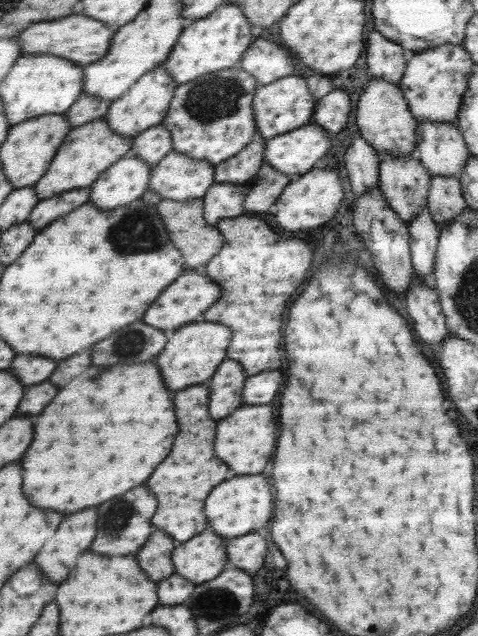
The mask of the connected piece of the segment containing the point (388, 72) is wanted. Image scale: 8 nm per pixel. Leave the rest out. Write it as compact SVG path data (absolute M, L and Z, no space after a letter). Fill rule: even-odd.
M374 28L370 31L364 47L362 65L368 69L370 77L382 78L399 85L404 75L407 55L402 46L386 39L384 34Z

